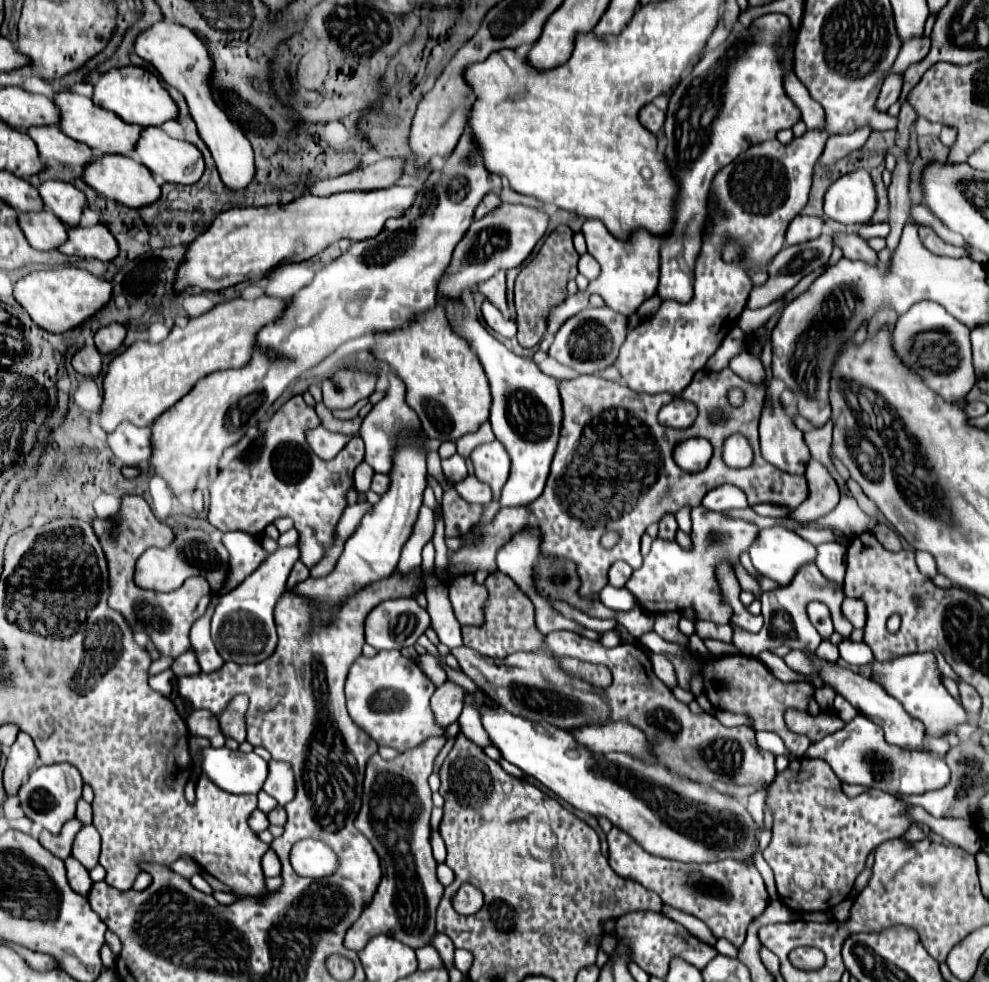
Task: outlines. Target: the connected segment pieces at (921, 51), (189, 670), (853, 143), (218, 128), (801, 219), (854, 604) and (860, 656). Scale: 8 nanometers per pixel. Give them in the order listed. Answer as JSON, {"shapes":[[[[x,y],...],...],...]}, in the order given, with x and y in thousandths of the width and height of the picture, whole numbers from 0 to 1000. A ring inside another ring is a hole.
{"shapes":[[[[929,38],[929,40],[917,40],[917,44],[913,44],[911,54],[901,70],[901,74],[913,74],[921,64],[931,62],[937,54],[939,54],[939,38]]],[[[191,659],[187,663],[187,667],[181,667],[175,675],[175,685],[181,689],[181,687],[197,687],[197,685],[203,685],[203,679],[201,679],[201,673],[197,671],[197,663],[195,659]]],[[[873,129],[873,131],[869,131],[869,133],[860,135],[860,137],[846,137],[846,140],[840,140],[840,142],[836,144],[834,154],[832,154],[832,158],[830,158],[828,164],[830,164],[832,168],[838,168],[838,166],[846,164],[848,160],[854,160],[856,156],[869,152],[869,150],[877,144],[879,135],[881,135],[881,131]]],[[[161,21],[153,30],[149,30],[141,36],[141,40],[137,44],[137,54],[141,58],[145,58],[149,64],[153,64],[161,72],[165,82],[169,82],[173,89],[179,89],[185,95],[185,99],[191,107],[191,113],[199,125],[201,137],[217,162],[225,188],[232,195],[248,192],[258,180],[256,152],[254,152],[254,146],[248,140],[248,135],[242,131],[242,127],[230,117],[228,111],[219,109],[219,105],[215,101],[211,80],[213,80],[217,66],[209,54],[207,44],[189,27],[183,27],[183,25],[177,25],[171,21]]],[[[806,219],[798,233],[796,233],[796,249],[806,249],[806,247],[814,247],[820,245],[824,241],[830,239],[830,233],[834,229],[832,221],[818,221],[818,219]]],[[[856,608],[852,612],[852,626],[862,634],[865,641],[873,641],[875,638],[875,632],[877,632],[877,620],[875,620],[873,610]]],[[[860,651],[852,652],[848,655],[848,667],[850,671],[854,671],[858,677],[877,677],[883,673],[883,665],[879,661],[879,657],[865,655]]]]}

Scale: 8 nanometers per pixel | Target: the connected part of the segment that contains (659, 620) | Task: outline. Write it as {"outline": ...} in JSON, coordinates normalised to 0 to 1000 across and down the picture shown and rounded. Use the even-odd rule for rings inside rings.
{"outline":[[[676,622],[676,624],[670,624],[670,626],[662,626],[662,645],[668,647],[672,653],[680,653],[680,655],[687,655],[693,661],[697,661],[695,649],[685,641],[687,630],[689,630],[689,626],[685,622]]]}

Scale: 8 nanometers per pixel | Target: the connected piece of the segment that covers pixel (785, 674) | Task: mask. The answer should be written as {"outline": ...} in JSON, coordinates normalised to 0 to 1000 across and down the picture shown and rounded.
{"outline":[[[780,663],[769,665],[765,671],[767,671],[786,691],[790,691],[790,693],[818,693],[816,689],[800,683],[800,681],[794,677],[794,673],[792,673],[790,669],[786,669],[784,665],[780,665]]]}

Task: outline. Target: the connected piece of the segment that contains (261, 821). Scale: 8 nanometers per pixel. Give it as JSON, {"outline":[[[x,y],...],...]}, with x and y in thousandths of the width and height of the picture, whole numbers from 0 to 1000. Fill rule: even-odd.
{"outline":[[[258,824],[258,826],[254,828],[254,832],[252,832],[250,838],[252,838],[252,842],[254,842],[256,848],[264,848],[264,846],[268,846],[268,844],[272,842],[270,830],[268,830],[266,826],[262,826],[262,824]]]}

